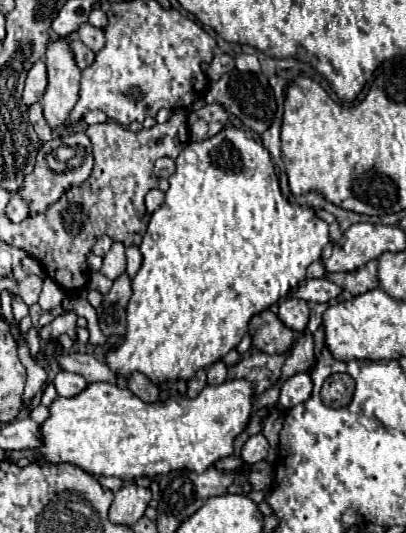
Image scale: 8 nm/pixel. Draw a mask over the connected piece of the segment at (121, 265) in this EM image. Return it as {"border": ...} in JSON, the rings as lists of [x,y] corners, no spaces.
{"border":[[[114,243],[112,249],[104,255],[104,263],[102,263],[102,269],[100,273],[104,277],[108,277],[110,281],[118,279],[124,271],[126,271],[126,257],[124,257],[124,245],[122,243]]]}

